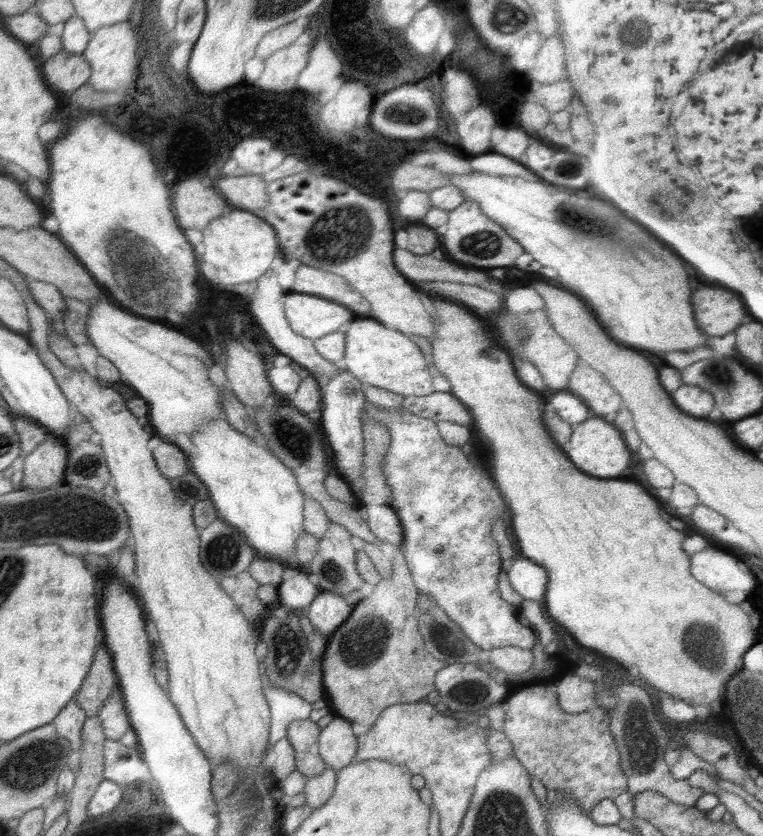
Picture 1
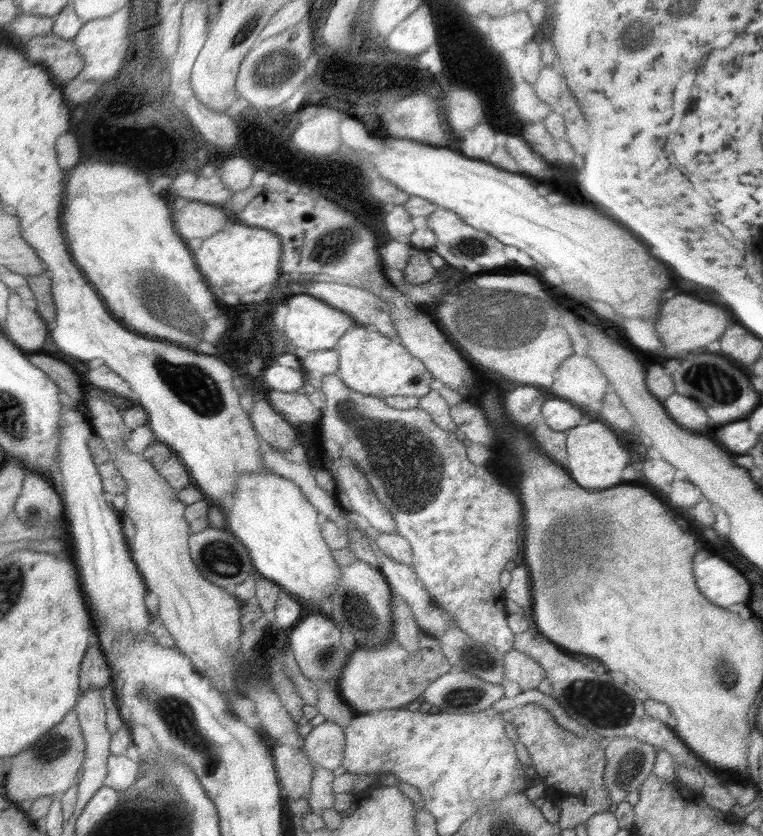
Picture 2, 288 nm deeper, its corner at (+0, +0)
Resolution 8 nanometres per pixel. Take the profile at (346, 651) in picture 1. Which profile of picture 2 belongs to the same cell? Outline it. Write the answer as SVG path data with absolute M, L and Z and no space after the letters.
M425 632L419 634L419 650L415 654L403 652L395 638L391 640L393 642L387 642L377 650L357 646L353 652L349 652L349 660L341 672L341 678L337 680L337 686L345 704L349 704L351 710L355 710L357 714L369 714L375 710L399 710L405 702L421 696L431 682L447 674L451 668L441 652L439 640Z

